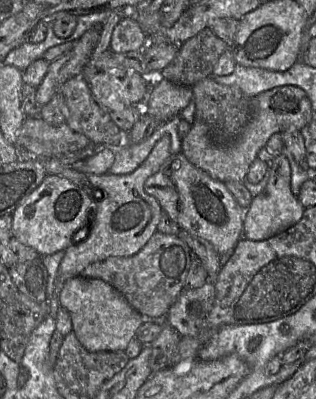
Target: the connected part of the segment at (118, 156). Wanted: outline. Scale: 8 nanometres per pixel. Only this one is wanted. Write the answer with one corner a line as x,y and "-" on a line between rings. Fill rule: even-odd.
176,116
161,124
144,141
128,145
119,145
114,152
114,161
109,174
125,175
140,166
153,150
156,143
165,135
171,138
169,151
171,155
182,152
182,140
178,134
181,116

